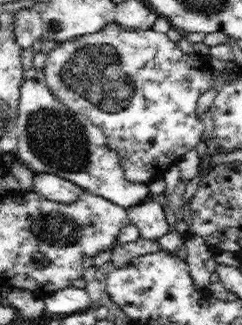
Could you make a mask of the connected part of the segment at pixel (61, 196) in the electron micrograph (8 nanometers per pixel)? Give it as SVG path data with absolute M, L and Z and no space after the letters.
M56 174L34 175L34 192L45 200L71 203L83 194L84 190Z

